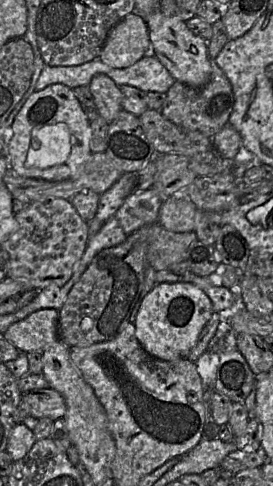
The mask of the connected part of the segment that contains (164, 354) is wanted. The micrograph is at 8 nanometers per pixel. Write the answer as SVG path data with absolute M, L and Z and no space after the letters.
M189 282L156 284L144 297L135 321L135 335L142 348L163 361L185 359L211 318L212 302L196 285Z

